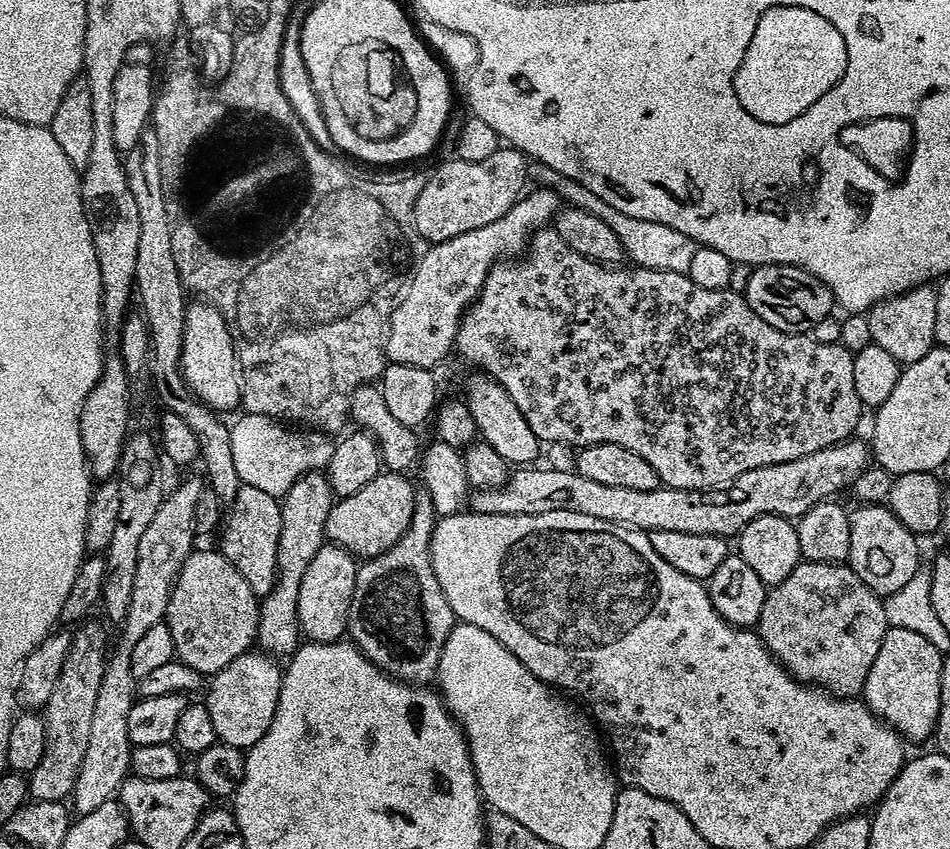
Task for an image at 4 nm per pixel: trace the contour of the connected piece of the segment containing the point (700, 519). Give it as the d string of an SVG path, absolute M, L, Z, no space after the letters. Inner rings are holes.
M849 438L841 444L816 450L814 454L806 454L806 458L794 458L794 462L778 462L774 466L758 466L758 470L746 470L746 474L738 474L732 483L719 488L698 490L678 490L661 486L654 490L634 490L626 486L606 486L602 482L594 482L594 478L582 478L574 470L568 472L564 468L536 468L540 466L520 466L509 475L507 483L496 488L477 487L470 496L470 508L474 512L486 514L550 514L550 510L570 510L573 514L590 514L590 518L602 518L606 522L614 522L618 526L637 528L639 532L654 530L674 530L678 534L714 534L725 538L735 537L754 518L759 516L784 516L795 521L806 510L810 510L822 500L833 497L840 487L851 485L864 473L870 464L870 448L857 438Z

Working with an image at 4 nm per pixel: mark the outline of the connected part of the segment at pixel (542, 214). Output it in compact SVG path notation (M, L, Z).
M533 187L498 222L478 230L466 230L458 238L433 244L412 269L410 283L392 310L384 338L384 354L391 363L436 370L454 352L460 322L468 305L482 290L486 274L501 258L521 253L530 239L530 230L539 230L562 208L562 200L551 189Z

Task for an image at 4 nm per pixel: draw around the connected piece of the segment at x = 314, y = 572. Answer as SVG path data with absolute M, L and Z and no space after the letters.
M325 543L318 554L314 554L310 566L306 566L306 574L302 574L302 586L298 590L296 617L300 623L300 632L308 635L305 637L309 641L332 644L347 633L357 567L357 557L337 544L330 543Z

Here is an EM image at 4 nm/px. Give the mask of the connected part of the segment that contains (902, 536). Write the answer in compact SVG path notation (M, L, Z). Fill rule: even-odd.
M860 504L850 512L850 554L847 563L881 598L888 597L902 586L922 567L920 544L917 533L906 530L902 522L884 504Z

